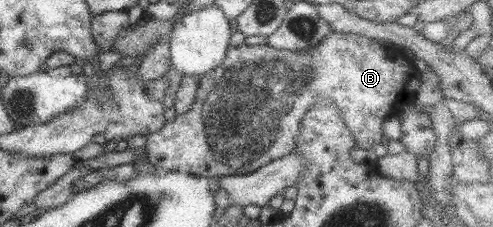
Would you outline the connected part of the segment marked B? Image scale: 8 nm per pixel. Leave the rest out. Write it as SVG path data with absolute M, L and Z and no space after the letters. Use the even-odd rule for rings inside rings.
M332 32L327 36L327 39L323 40L320 44L295 52L291 50L276 50L267 44L248 46L242 43L238 47L228 47L220 66L200 76L201 79L199 80L196 100L191 109L188 112L184 112L184 115L176 116L174 122L167 123L163 128L160 128L160 131L148 135L148 141L145 145L146 156L150 164L154 165L154 167L161 172L178 171L190 173L198 177L206 177L210 182L222 176L250 174L264 167L266 164L269 164L271 161L284 158L294 152L296 139L298 138L298 134L300 134L300 130L302 130L301 122L304 120L304 116L308 114L308 111L310 111L310 108L312 108L312 104L316 102L316 98L328 98L328 100L332 100L332 104L340 110L340 116L342 116L346 127L354 136L358 148L364 148L366 150L372 149L372 146L378 143L380 144L382 140L382 126L386 118L390 119L391 117L398 116L402 114L406 108L414 105L414 95L420 90L420 86L422 86L423 83L423 73L417 68L415 63L417 58L418 57L412 54L408 48L404 48L404 46L396 46L396 44L385 46L380 44L376 39L355 33L343 32Z

